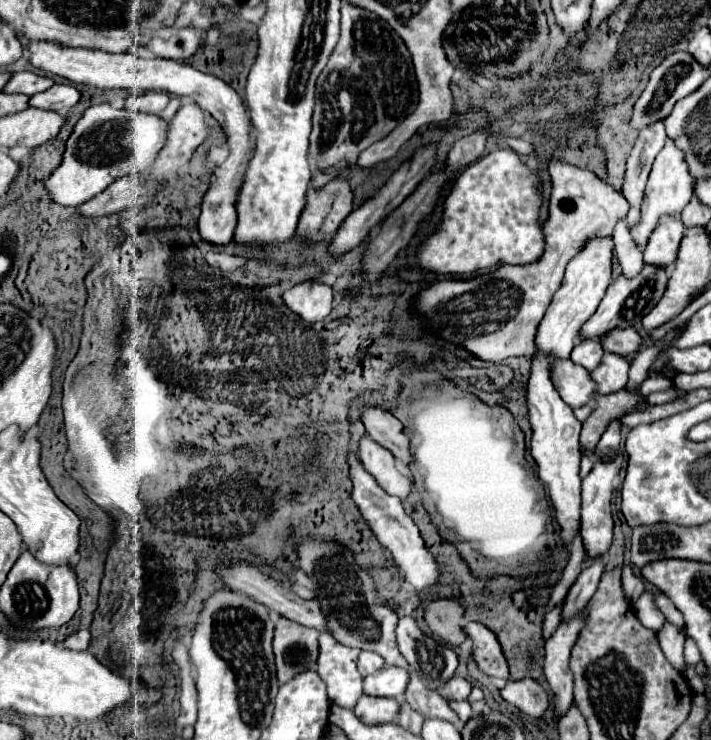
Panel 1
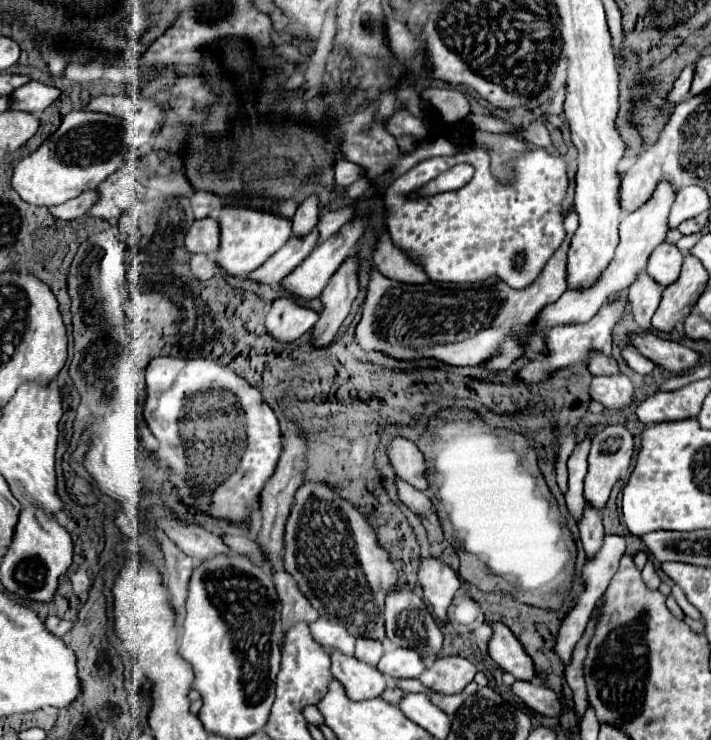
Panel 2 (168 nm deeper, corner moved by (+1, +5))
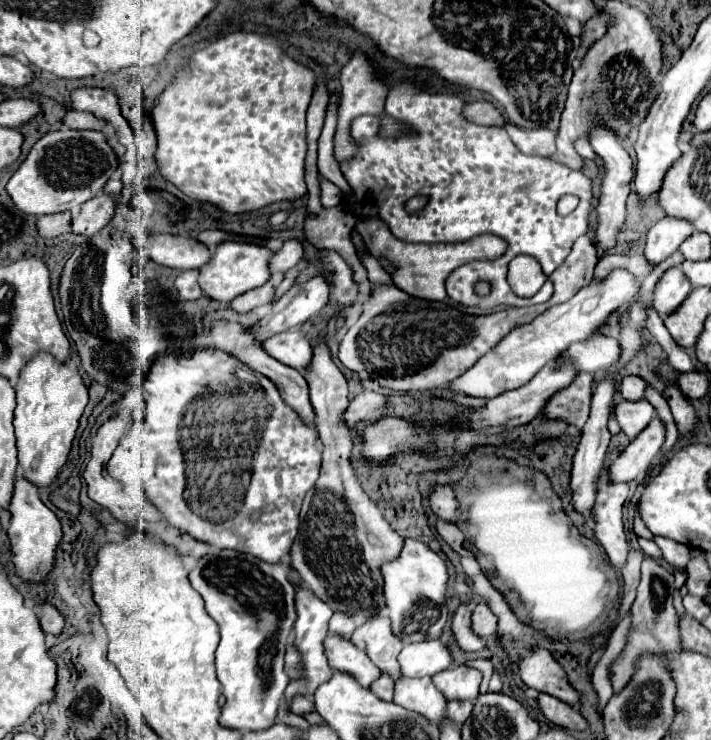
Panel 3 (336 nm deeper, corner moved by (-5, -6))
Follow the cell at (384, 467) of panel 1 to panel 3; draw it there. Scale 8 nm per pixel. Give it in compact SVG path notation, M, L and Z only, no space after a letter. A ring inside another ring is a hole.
M441 520L441 524L437 524L437 532L441 534L441 538L443 538L455 552L459 552L461 556L467 554L467 550L463 548L465 536L463 536L463 532L461 532L455 524L449 524L449 522L443 522L443 520Z

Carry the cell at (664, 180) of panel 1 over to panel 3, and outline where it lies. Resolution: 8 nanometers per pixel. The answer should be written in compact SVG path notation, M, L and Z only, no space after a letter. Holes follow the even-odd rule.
M623 268L611 272L611 276L605 282L591 282L569 302L557 304L533 322L509 332L491 352L481 356L463 376L459 376L459 380L453 380L447 386L447 390L475 398L493 398L501 392L527 384L535 376L535 372L539 372L539 368L551 364L573 342L587 340L589 336L593 336L599 324L607 322L611 312L615 312L617 308L627 308L627 304L635 298L637 290L639 286L635 282L635 276Z

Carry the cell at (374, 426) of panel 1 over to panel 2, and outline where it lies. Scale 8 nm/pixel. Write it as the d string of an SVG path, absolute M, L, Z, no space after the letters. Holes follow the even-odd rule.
M393 437L387 445L387 457L395 469L395 473L411 483L415 489L425 491L427 489L427 479L423 477L425 471L425 461L417 445L405 437Z

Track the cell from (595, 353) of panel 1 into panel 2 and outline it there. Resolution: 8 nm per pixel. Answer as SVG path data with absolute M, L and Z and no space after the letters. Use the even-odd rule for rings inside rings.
M589 351L589 357L587 357L587 369L591 375L611 375L611 373L619 373L619 367L617 367L617 361L603 355L603 353L593 353Z

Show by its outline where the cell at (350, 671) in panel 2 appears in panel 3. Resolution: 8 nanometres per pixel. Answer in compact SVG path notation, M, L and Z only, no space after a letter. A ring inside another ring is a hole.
M329 634L325 640L325 656L329 660L329 666L333 670L343 670L353 674L363 686L371 686L373 680L379 678L379 668L371 664L371 660L365 656L365 652L359 652L351 640L343 636Z

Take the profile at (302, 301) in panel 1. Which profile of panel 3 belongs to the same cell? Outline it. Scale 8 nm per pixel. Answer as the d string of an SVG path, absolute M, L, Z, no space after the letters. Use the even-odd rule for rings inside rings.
M283 332L283 334L271 336L269 340L263 342L263 350L275 360L291 368L297 368L301 372L307 370L313 356L313 348L309 340L303 338L301 332Z

